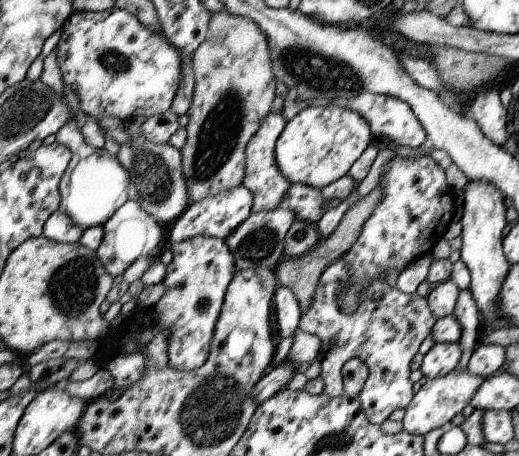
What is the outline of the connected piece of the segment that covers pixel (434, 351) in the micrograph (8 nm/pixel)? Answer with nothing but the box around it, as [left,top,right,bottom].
[420,343,461,379]

